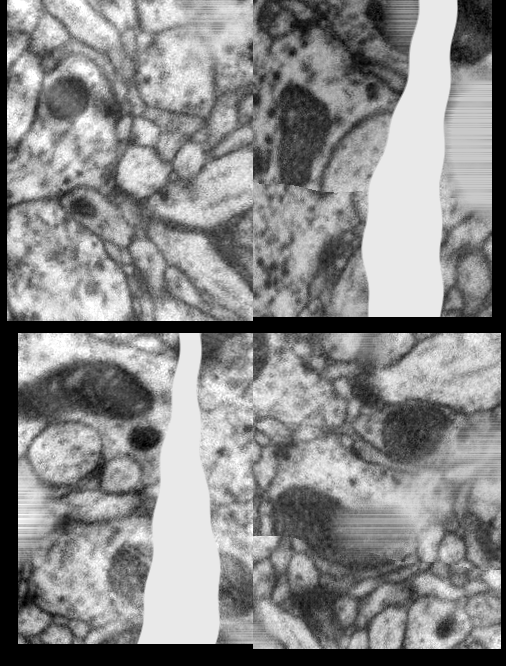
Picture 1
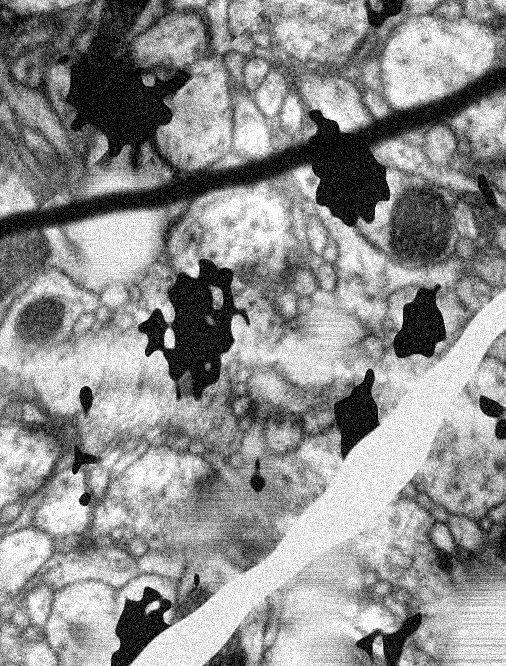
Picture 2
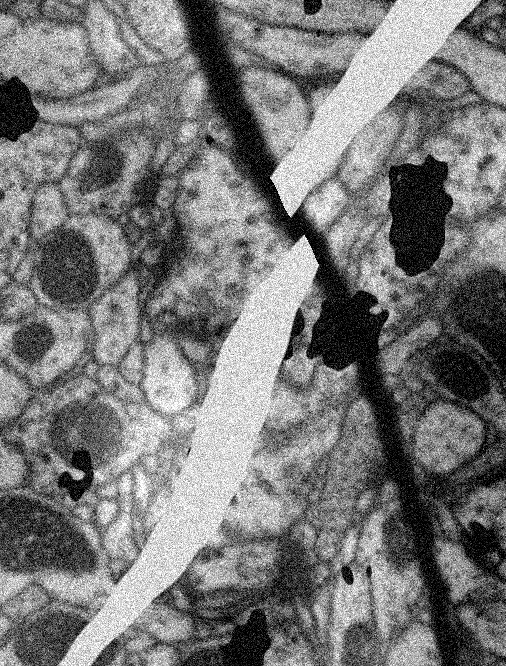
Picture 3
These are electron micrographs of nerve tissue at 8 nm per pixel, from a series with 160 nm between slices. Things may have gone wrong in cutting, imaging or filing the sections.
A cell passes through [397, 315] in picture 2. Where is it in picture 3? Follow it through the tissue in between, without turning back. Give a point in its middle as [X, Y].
[44, 346]

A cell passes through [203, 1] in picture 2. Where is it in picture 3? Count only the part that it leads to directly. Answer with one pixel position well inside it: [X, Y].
[501, 80]

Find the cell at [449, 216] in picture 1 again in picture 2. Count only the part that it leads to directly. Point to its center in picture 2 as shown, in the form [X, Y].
[191, 118]

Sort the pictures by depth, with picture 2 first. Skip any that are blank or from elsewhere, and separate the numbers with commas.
2, 3, 1

